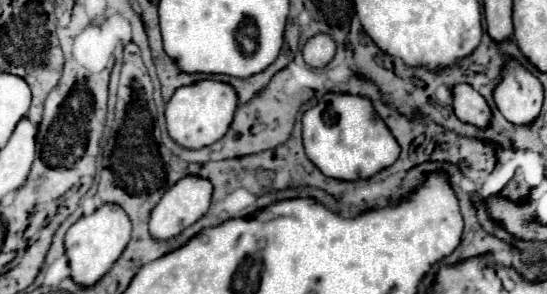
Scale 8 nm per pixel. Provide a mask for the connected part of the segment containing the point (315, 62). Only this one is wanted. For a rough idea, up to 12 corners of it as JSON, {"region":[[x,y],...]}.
{"region":[[330,36],[310,38],[302,50],[312,68],[324,68],[336,54]]}

